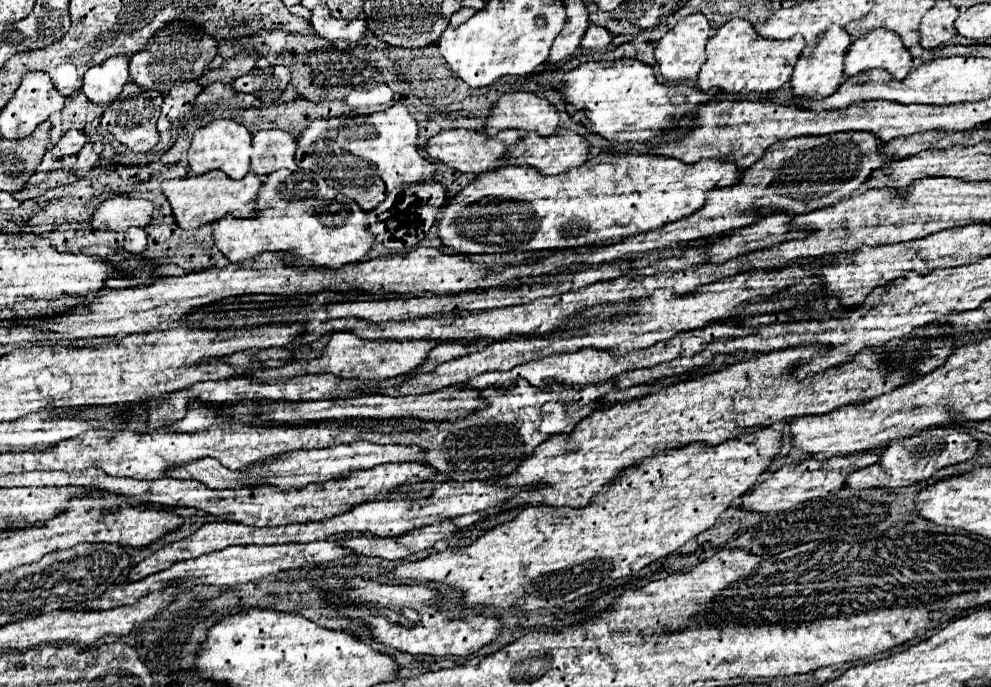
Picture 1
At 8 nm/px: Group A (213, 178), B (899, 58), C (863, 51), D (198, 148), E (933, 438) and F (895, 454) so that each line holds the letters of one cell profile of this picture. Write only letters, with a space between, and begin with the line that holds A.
A
B C
D
E F

